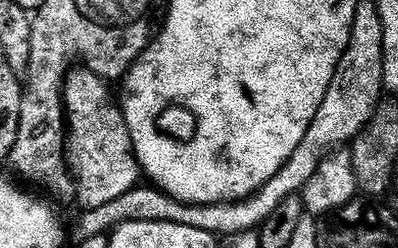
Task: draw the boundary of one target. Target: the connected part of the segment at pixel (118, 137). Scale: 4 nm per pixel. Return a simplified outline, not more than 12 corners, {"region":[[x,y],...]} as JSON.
{"region":[[101,77],[64,81],[66,160],[84,210],[142,180],[124,109]]}

